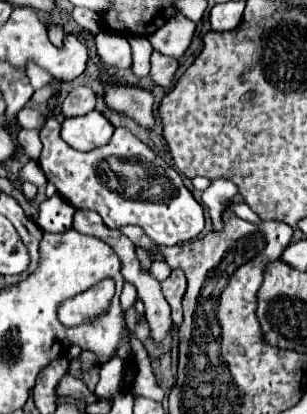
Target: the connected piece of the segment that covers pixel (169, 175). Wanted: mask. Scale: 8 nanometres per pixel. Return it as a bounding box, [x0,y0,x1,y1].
[27,63,203,245]

